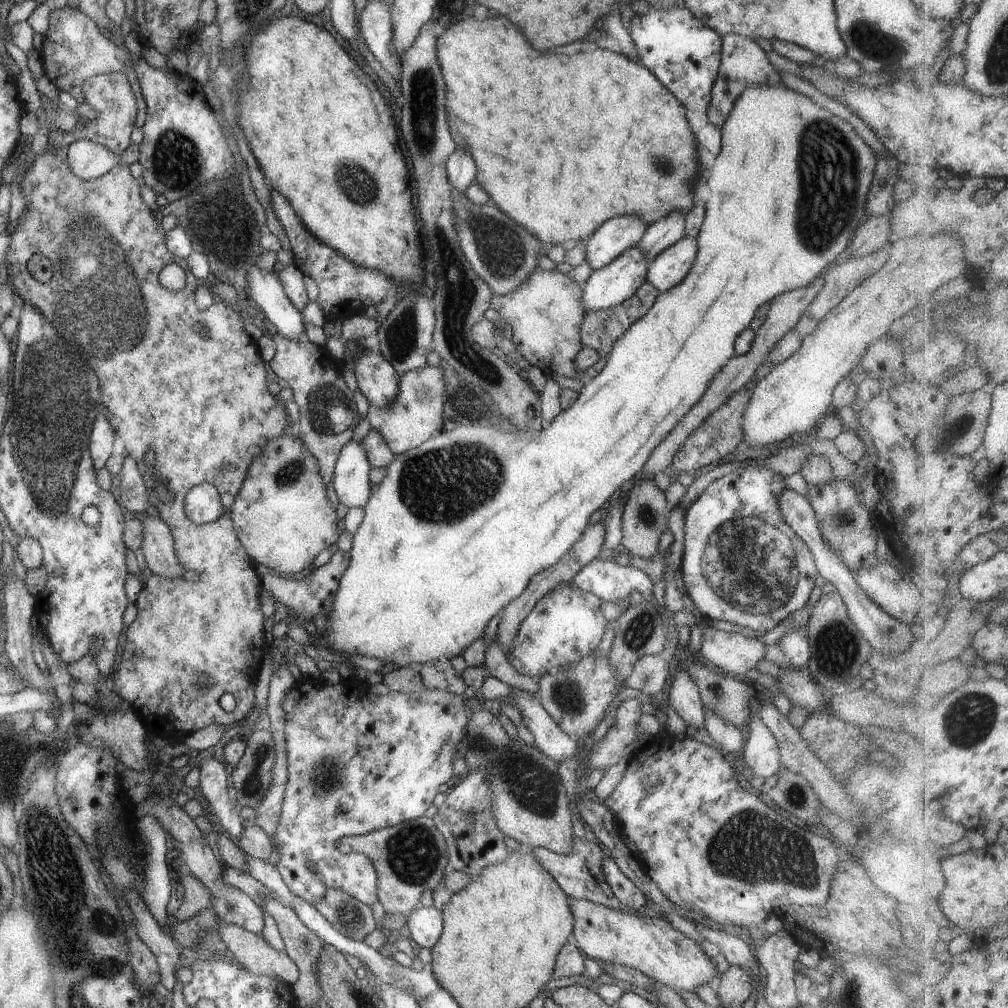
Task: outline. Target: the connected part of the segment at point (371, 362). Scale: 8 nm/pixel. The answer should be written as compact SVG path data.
M360 347L352 354L357 389L371 406L385 408L393 402L398 389L398 375L379 352Z

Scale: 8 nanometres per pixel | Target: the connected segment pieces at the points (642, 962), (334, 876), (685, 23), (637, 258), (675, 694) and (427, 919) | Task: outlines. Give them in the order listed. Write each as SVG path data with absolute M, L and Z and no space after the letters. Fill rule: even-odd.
M566 899L574 920L571 940L585 957L631 967L652 981L669 987L674 994L680 990L695 992L696 986L707 984L714 978L717 970L713 958L720 952L717 946L707 939L704 939L699 947L694 940L677 932L661 916L650 918L585 899Z
M349 676L346 679L340 679L337 684L328 686L324 684L320 678L307 680L307 678L294 681L293 686L284 696L282 709L284 710L284 741L286 754L287 778L284 784L282 805L280 808L279 822L273 836L273 846L277 850L277 857L274 857L272 863L276 871L281 875L283 884L288 888L292 895L303 899L306 903L315 904L322 899L326 888L339 889L346 892L349 896L356 898L359 902L370 907L376 897L376 872L373 863L369 857L363 853L342 853L336 848L337 841L343 837L353 835L364 835L377 829L390 827L397 823L408 821L420 817L428 806L437 789L451 778L452 760L459 747L461 740L466 731L469 711L463 701L465 699L461 695L456 695L447 691L437 689L421 689L410 693L402 693L392 691L382 682L375 685L361 684L355 676ZM309 862L313 862L313 870L307 866Z
M684 6L675 9L650 9L647 14L635 15L628 35L636 48L639 64L643 65L687 110L705 112L710 101L710 90L718 73L721 36L703 26Z
M635 244L626 248L610 263L593 270L589 278L581 285L582 295L580 296L580 301L583 303L586 312L604 309L629 298L639 288L639 285L646 280L645 273L650 262L651 260L648 261L641 249Z
M677 669L672 677L668 693L670 707L684 720L686 726L693 726L696 730L703 727L702 702L688 671Z
M418 904L405 915L410 932L409 940L415 948L433 946L442 931L442 916L435 907L423 907Z

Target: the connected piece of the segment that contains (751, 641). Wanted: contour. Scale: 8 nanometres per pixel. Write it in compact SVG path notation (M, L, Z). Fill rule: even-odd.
M709 628L703 634L699 651L707 662L718 666L722 671L745 674L764 658L764 646L757 637L750 638L741 633Z

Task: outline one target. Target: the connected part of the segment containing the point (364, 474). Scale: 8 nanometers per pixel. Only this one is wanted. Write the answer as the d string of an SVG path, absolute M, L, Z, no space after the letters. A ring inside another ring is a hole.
M350 439L339 451L335 461L332 480L338 502L348 508L368 502L373 490L370 485L370 464L359 441Z

